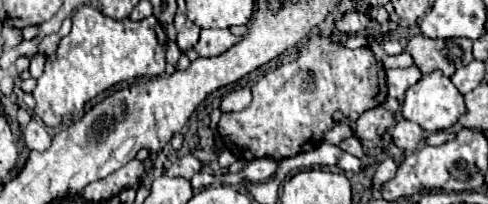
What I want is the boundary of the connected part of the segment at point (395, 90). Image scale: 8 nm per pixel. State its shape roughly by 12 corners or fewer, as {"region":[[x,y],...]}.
{"region":[[416,66],[386,70],[388,96],[398,102],[422,78]]}

